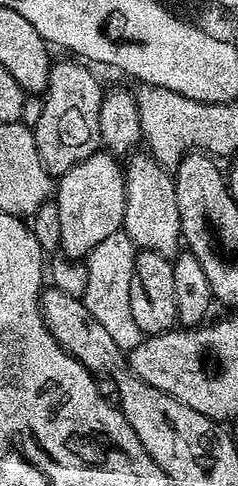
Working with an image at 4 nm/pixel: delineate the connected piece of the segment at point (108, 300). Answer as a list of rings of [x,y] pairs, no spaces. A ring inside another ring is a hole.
[[[121,230],[110,234],[110,238],[102,238],[102,242],[98,242],[98,246],[94,246],[94,250],[86,257],[88,273],[82,301],[90,314],[98,320],[99,325],[106,329],[107,333],[114,338],[117,346],[123,350],[131,350],[134,346],[138,346],[142,339],[138,322],[134,322],[134,314],[130,314],[130,278],[134,274],[137,251],[132,239]]]

